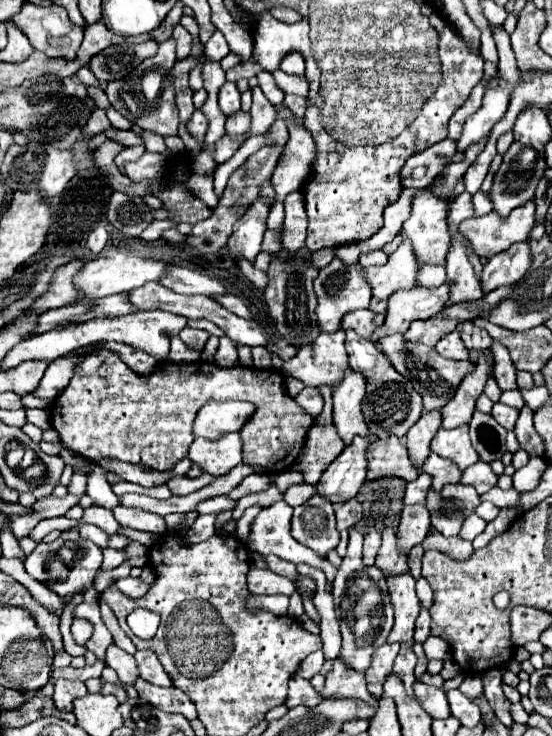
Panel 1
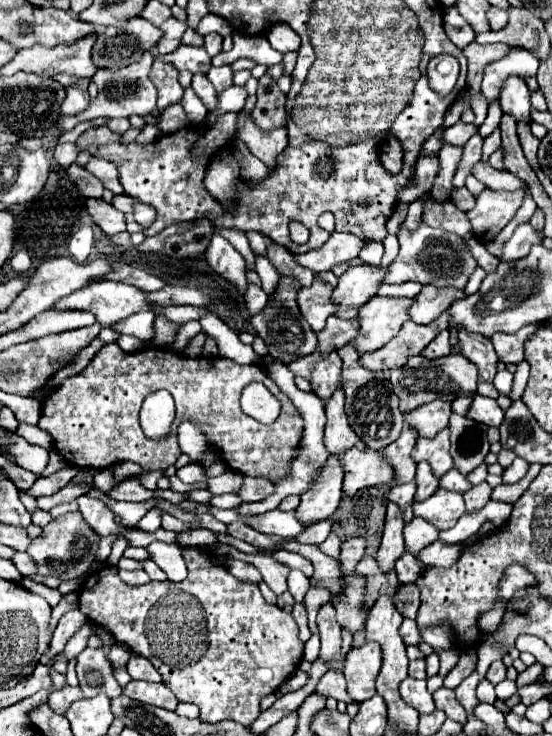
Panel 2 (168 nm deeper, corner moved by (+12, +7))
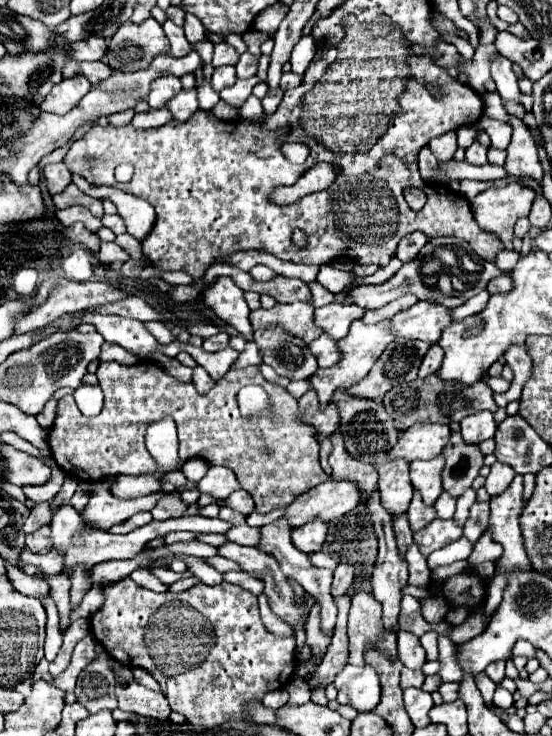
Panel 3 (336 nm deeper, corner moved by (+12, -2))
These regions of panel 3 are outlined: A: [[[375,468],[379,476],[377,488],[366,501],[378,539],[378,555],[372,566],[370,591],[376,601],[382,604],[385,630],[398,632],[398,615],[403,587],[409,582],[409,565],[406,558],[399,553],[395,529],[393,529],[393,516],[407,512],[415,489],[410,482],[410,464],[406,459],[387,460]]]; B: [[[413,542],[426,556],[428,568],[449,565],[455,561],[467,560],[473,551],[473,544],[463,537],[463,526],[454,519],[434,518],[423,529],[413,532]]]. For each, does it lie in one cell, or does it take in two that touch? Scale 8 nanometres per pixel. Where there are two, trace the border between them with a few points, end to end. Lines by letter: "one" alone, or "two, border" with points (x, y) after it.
A: two, border (376, 489), (381, 504), (392, 516)
B: two, border (462, 537), (460, 536), (454, 541), (448, 542), (426, 557)

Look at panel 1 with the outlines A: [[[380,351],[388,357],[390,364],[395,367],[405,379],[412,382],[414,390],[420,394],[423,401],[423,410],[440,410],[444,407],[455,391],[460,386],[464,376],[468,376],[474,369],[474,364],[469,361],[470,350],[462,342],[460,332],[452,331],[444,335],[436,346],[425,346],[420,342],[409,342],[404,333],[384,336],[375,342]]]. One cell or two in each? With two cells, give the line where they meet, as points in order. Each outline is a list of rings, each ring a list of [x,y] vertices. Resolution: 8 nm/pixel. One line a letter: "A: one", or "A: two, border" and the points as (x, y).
A: two, border (433, 346), (445, 358), (468, 360)

